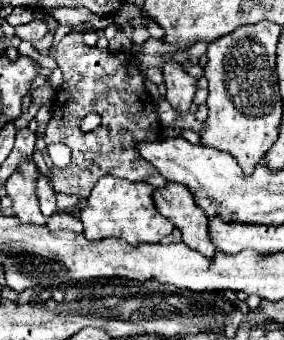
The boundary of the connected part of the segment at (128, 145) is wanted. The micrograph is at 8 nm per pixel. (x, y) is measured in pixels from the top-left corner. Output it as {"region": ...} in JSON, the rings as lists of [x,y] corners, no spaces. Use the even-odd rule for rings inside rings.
{"region":[[[70,32],[60,42],[54,42],[50,46],[50,54],[64,74],[64,84],[56,94],[52,120],[48,122],[44,140],[46,144],[62,142],[72,148],[72,162],[66,168],[54,166],[48,150],[40,152],[48,168],[52,170],[54,190],[86,198],[96,180],[106,174],[136,182],[146,180],[146,176],[150,174],[156,174],[156,168],[148,164],[134,146],[140,140],[158,138],[160,120],[154,110],[154,100],[144,88],[144,78],[140,70],[132,64],[128,52],[90,48],[84,44],[82,34]],[[90,112],[100,114],[102,124],[92,132],[82,132],[80,122]]]}

